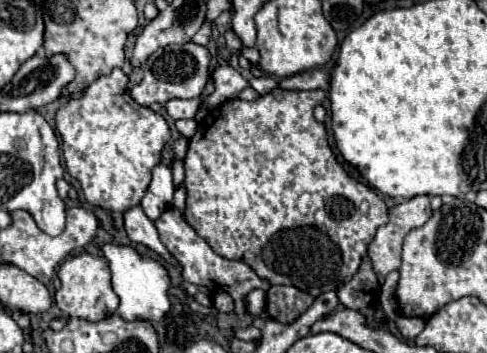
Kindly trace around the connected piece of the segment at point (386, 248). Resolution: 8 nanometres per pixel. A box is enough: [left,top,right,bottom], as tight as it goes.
[368,195,432,285]

